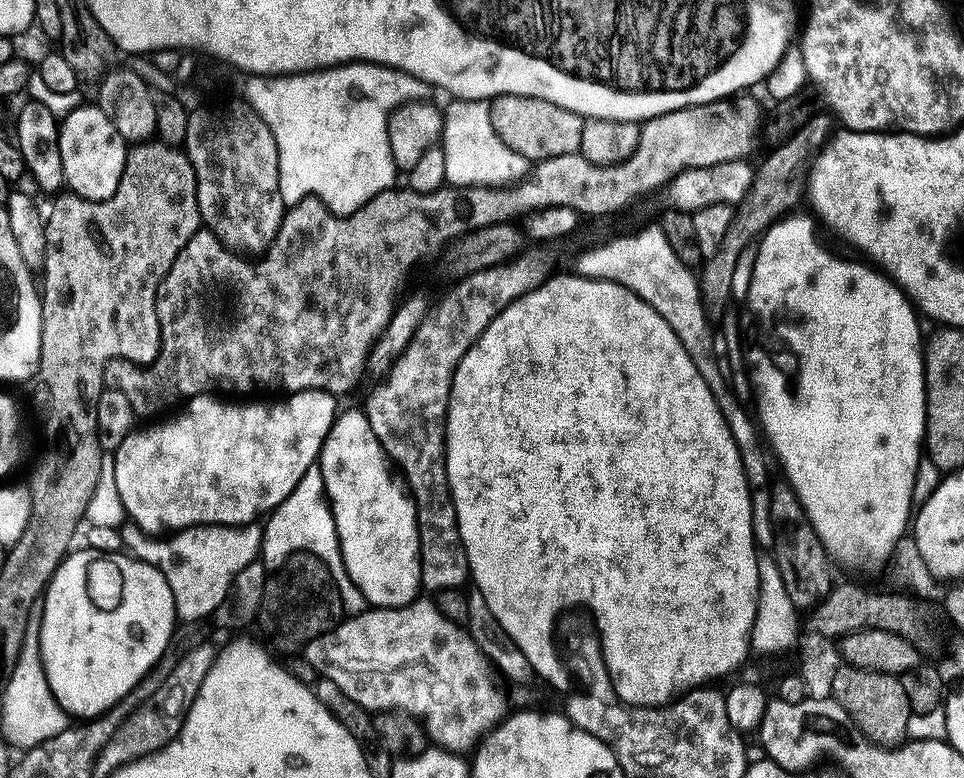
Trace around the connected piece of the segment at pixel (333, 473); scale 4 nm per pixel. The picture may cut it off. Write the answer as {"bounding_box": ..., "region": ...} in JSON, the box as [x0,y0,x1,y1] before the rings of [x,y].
{"bounding_box":[319,408,422,608],"region":[[[348,408],[337,415],[324,445],[320,447],[319,468],[320,476],[324,479],[324,492],[332,503],[332,520],[336,523],[334,532],[340,538],[340,553],[348,571],[347,579],[354,582],[361,597],[365,601],[368,599],[372,608],[401,608],[412,603],[422,592],[416,507],[394,475],[393,465],[384,455],[384,448],[374,430],[370,430],[367,411]]]}

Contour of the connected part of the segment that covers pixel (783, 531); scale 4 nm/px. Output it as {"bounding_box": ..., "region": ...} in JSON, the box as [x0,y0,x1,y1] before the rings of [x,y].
{"bounding_box":[769,482,834,610],"region":[[[787,482],[773,483],[769,487],[769,520],[773,532],[770,554],[778,566],[778,574],[782,574],[782,586],[786,586],[786,595],[798,610],[816,608],[832,592],[834,564],[822,546],[814,526],[810,526],[802,510],[802,502],[798,502],[796,491]]]}

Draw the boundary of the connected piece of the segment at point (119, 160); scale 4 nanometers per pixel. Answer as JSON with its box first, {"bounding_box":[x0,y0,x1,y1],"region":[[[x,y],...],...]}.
{"bounding_box":[59,103,129,200],"region":[[[81,103],[70,115],[59,121],[60,153],[64,184],[69,193],[87,200],[108,200],[118,190],[126,166],[129,145],[118,134],[118,126],[95,103]]]}

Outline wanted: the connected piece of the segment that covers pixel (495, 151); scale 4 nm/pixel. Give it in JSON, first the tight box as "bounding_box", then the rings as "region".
{"bounding_box":[442,98,530,188],"region":[[[456,98],[451,103],[449,108],[443,109],[442,137],[446,181],[449,185],[461,188],[511,186],[529,175],[530,161],[522,158],[522,154],[514,154],[514,150],[510,150],[510,146],[498,138],[490,122],[489,101]]]}

